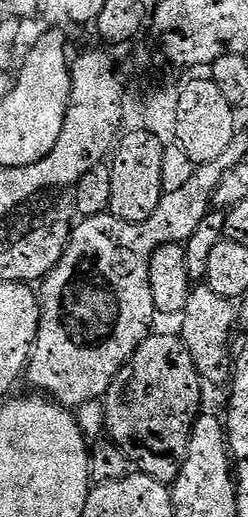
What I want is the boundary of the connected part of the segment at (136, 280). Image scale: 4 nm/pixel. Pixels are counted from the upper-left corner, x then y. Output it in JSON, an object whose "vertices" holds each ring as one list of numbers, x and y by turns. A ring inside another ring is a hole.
{"vertices":[[221,163,200,164,183,189,161,196,161,203,146,223,128,223,112,213,106,213,82,218,81,224,72,228,65,255,39,287,41,331,31,360,34,381,53,402,76,409,96,403,110,394,115,380,126,370,134,353,151,334,149,326,153,323,155,308,149,270,153,254,164,243,184,244,195,233,200,221,211,210,216,187,225,173,226,168]]}

